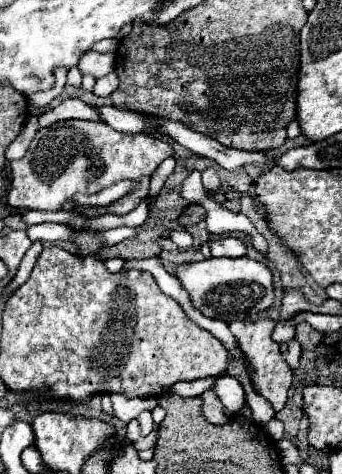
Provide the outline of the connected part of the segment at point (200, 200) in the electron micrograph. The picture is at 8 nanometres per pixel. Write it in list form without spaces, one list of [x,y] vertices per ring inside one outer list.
[[[208,193],[208,195],[194,195],[192,199],[194,199],[194,203],[202,205],[202,207],[206,209],[206,215],[208,215],[206,231],[208,231],[210,235],[230,235],[230,233],[234,233],[234,231],[242,231],[242,233],[246,231],[246,235],[252,237],[254,247],[256,247],[260,253],[266,255],[268,245],[266,245],[264,237],[254,229],[254,225],[252,225],[252,221],[248,219],[248,215],[244,215],[244,213],[240,213],[240,211],[228,211],[228,209],[224,209],[222,205],[218,205],[218,203],[214,201],[214,197],[212,197],[210,193]]]

